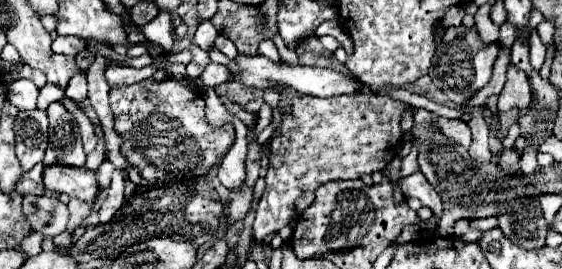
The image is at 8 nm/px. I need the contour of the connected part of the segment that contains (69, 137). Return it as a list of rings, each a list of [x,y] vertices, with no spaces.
[[[52,102],[46,112],[50,118],[50,144],[42,160],[44,166],[62,164],[82,168],[86,162],[86,152],[82,148],[80,130],[74,118],[66,112],[66,108],[62,108],[60,102]]]

